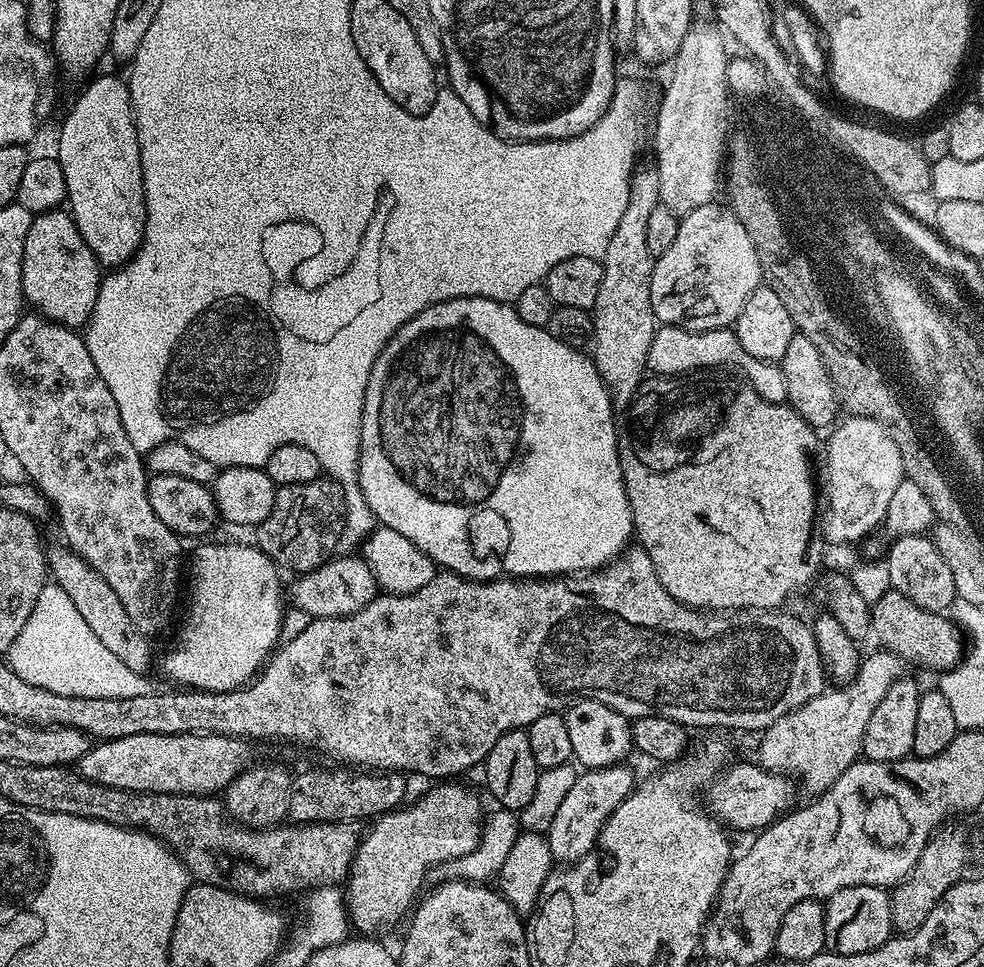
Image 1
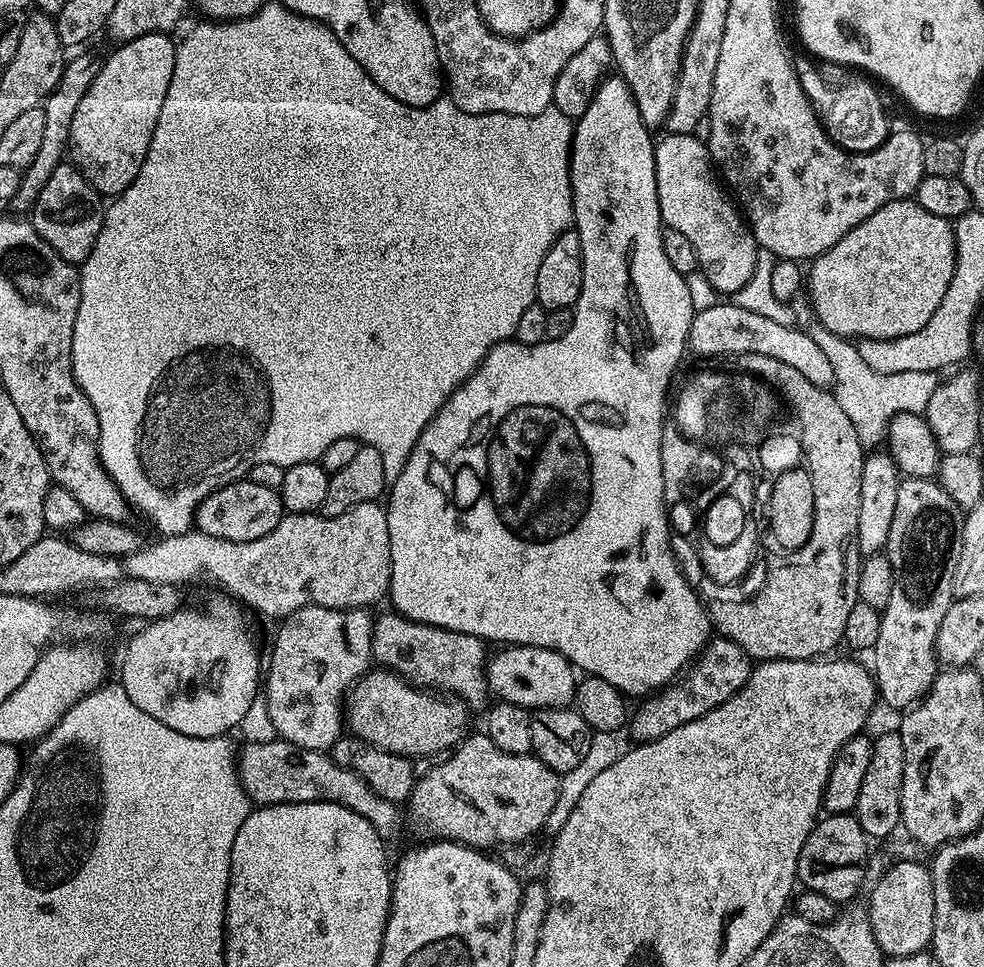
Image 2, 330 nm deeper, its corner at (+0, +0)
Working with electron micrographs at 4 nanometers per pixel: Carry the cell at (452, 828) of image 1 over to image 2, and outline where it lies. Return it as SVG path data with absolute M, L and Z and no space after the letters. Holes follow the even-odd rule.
M472 734L444 759L436 762L441 764L434 765L425 776L423 773L417 779L416 788L410 797L412 816L418 827L425 828L432 835L429 837L455 840L481 850L491 849L491 844L516 846L553 818L561 777L534 754L506 754L506 750L498 750L498 746L494 746L487 734Z

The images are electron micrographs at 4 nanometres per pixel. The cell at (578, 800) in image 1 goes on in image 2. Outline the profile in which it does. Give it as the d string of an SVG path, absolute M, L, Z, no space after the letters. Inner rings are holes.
M721 635L709 639L708 647L696 657L683 679L647 697L641 703L644 705L637 712L635 709L631 713L630 729L632 728L633 741L657 740L686 722L694 722L702 718L707 712L714 710L734 694L738 694L738 690L746 686L753 667L752 657L744 653L738 642L728 640Z

